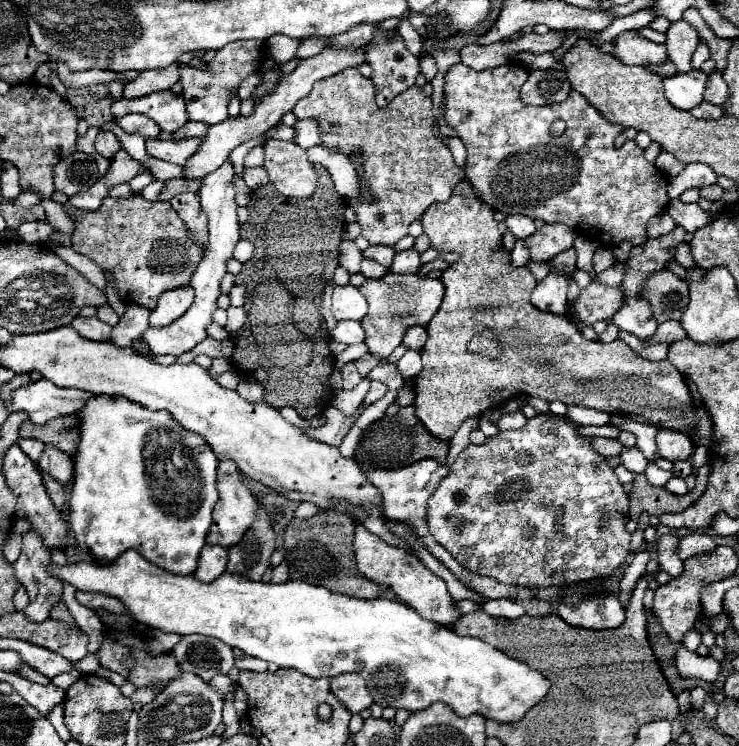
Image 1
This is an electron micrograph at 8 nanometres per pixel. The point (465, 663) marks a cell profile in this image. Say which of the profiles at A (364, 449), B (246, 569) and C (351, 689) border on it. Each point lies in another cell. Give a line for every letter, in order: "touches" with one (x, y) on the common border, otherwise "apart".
A: apart
B: touches (243, 575)
C: touches (362, 678)

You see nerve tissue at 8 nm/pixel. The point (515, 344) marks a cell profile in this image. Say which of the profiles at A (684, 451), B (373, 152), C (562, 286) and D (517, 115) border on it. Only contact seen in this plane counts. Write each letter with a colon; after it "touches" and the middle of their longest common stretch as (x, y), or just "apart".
A: touches (677, 429)
B: touches (443, 200)
C: touches (539, 308)
D: touches (479, 196)

